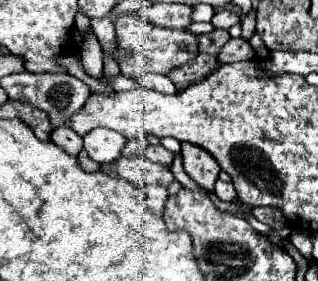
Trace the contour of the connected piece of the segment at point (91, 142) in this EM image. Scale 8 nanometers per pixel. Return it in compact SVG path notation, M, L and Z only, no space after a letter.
M96 128L84 136L84 150L98 164L114 162L126 144L126 138L108 128Z

